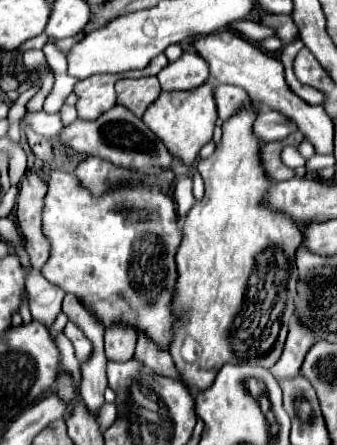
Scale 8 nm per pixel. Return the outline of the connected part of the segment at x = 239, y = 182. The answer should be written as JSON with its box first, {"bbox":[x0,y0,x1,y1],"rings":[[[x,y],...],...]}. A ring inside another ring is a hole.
{"bbox":[168,108,300,392],"rings":[[[246,108],[234,114],[230,120],[222,124],[222,142],[216,146],[216,152],[198,162],[198,172],[204,180],[206,192],[200,202],[192,206],[192,210],[186,216],[186,222],[182,226],[182,242],[176,252],[176,266],[178,266],[178,280],[174,286],[174,298],[172,298],[172,336],[168,352],[174,358],[176,370],[180,372],[180,380],[188,384],[194,392],[208,390],[208,386],[214,382],[218,370],[224,364],[252,364],[262,368],[272,368],[286,342],[288,324],[292,320],[294,312],[294,286],[298,280],[298,268],[296,268],[296,248],[300,242],[300,228],[298,224],[290,222],[288,218],[282,218],[278,212],[270,212],[260,206],[260,200],[264,198],[266,190],[270,188],[270,180],[266,178],[258,150],[260,140],[252,134],[252,122],[256,118],[256,112]],[[190,322],[192,338],[198,344],[198,354],[194,362],[186,362],[180,354],[182,338],[186,338],[186,328]]]}

